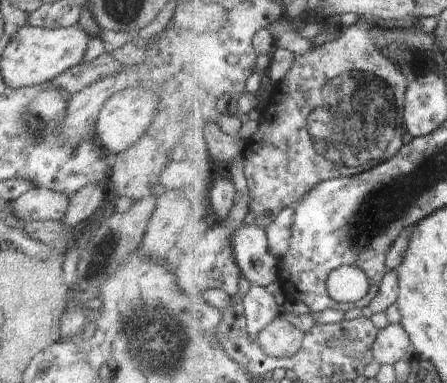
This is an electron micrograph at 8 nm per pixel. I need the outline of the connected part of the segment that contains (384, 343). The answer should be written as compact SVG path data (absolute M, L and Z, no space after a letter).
M392 323L380 329L380 336L374 344L374 356L382 365L394 366L409 357L413 349L412 336L404 324Z

